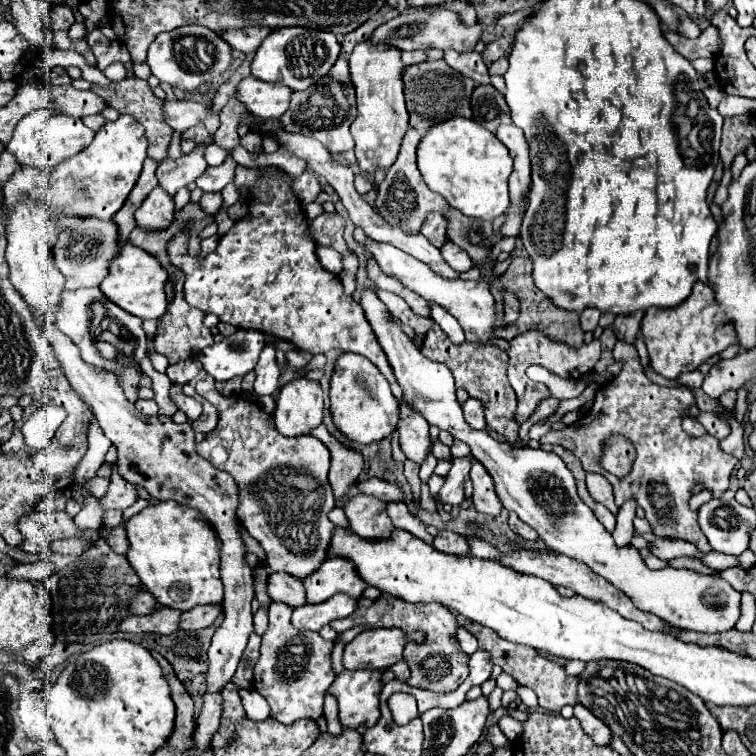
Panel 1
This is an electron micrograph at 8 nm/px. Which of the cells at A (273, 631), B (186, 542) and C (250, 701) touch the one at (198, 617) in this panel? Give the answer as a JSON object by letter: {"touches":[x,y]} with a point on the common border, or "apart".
{"A":"apart","B":{"touches":[202,604]},"C":"apart"}

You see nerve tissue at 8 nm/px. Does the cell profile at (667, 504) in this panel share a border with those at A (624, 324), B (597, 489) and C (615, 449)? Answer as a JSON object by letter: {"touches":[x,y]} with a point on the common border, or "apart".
{"A":{"touches":[625,341]},"B":{"touches":[607,481]},"C":{"touches":[605,451]}}

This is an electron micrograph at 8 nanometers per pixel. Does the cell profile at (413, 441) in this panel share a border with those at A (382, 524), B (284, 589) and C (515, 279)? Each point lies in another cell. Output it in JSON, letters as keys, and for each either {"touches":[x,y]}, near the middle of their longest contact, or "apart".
{"A":"apart","B":"apart","C":"apart"}

